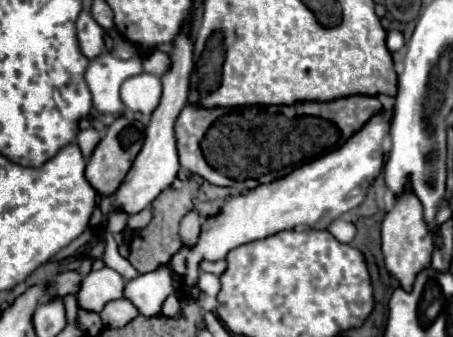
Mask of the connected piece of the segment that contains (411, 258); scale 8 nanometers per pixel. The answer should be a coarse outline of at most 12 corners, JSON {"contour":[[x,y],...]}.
{"contour":[[407,189],[385,215],[385,267],[401,289],[431,265],[433,235]]}

